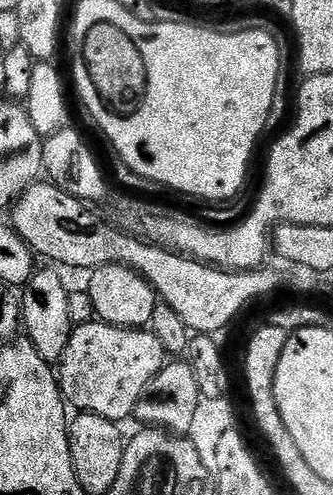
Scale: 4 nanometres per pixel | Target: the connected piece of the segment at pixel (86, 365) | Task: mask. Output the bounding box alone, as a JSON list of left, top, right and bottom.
[56,324,164,423]

